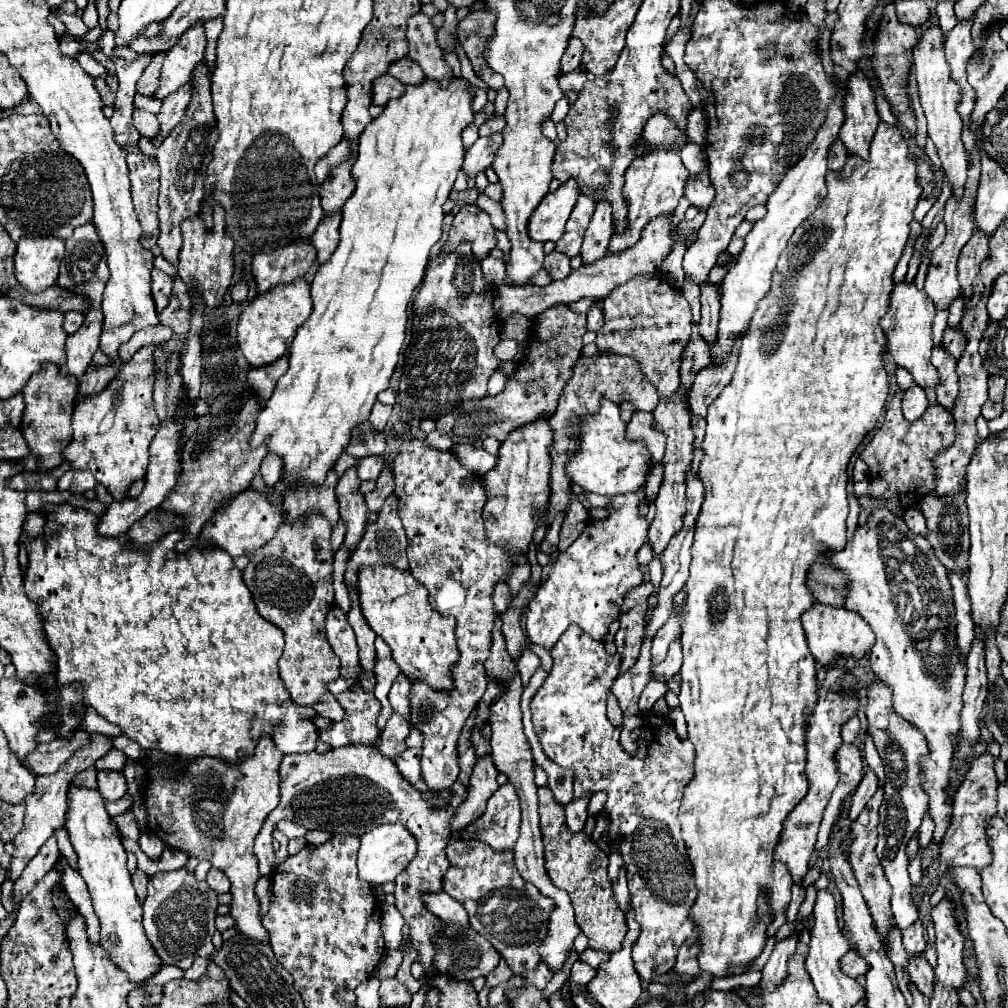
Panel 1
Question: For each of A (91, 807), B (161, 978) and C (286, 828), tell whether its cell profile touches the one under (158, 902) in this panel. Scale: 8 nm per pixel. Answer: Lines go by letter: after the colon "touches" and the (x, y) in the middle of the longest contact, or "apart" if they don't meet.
A: touches (146, 936)
B: touches (174, 965)
C: apart

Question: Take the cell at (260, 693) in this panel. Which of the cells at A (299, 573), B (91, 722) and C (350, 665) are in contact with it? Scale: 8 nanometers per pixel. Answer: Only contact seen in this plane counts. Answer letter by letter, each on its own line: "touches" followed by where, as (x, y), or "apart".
A: touches (283, 646)
B: touches (105, 718)
C: apart

